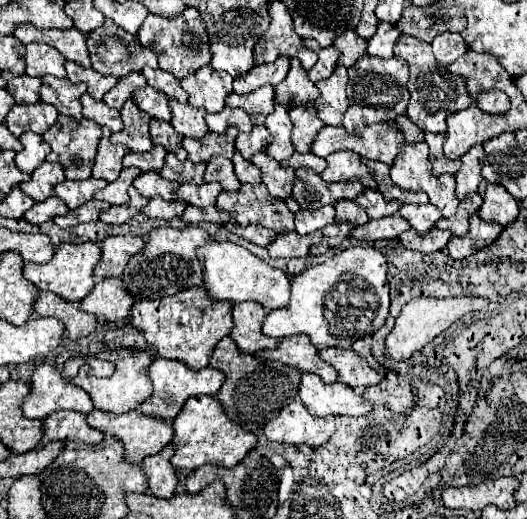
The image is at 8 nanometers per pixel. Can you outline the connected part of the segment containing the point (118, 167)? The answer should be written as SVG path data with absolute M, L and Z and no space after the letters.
M104 127L92 177L114 181L118 177L118 173L122 171L122 157L126 153L130 153L130 149L126 145L112 145L110 143L110 131L108 131L108 127Z

